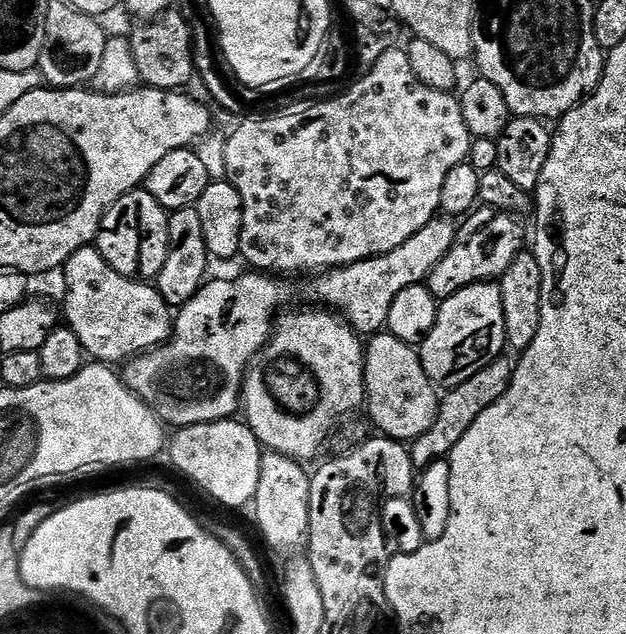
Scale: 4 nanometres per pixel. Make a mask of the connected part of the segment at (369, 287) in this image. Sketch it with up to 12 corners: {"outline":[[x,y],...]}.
{"outline":[[430,220],[409,242],[310,277],[308,301],[370,338],[393,298],[424,283],[457,224]]}

